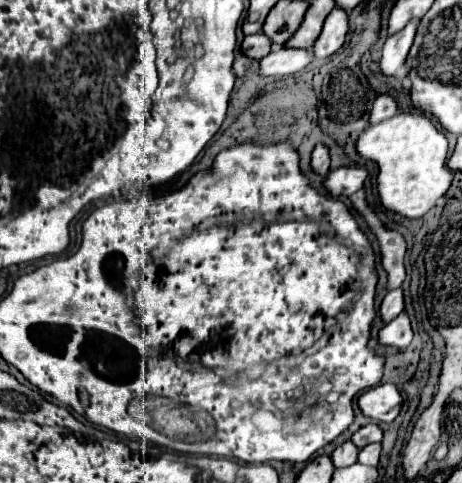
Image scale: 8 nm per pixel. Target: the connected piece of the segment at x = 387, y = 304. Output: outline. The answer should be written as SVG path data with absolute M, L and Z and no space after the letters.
M402 288L390 290L390 292L386 294L386 298L382 300L380 318L382 318L384 322L390 322L390 320L394 320L402 310L404 310L404 290L402 290Z

